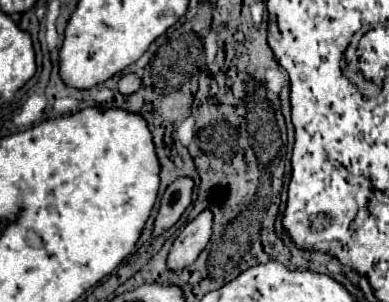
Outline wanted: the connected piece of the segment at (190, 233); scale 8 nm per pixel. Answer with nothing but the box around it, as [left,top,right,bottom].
[167,208,213,270]

